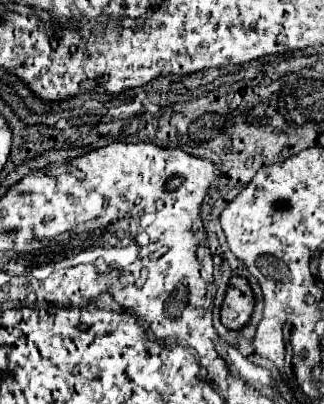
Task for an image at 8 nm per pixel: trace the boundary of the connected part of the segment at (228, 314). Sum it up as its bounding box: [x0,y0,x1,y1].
[221,277,253,329]

